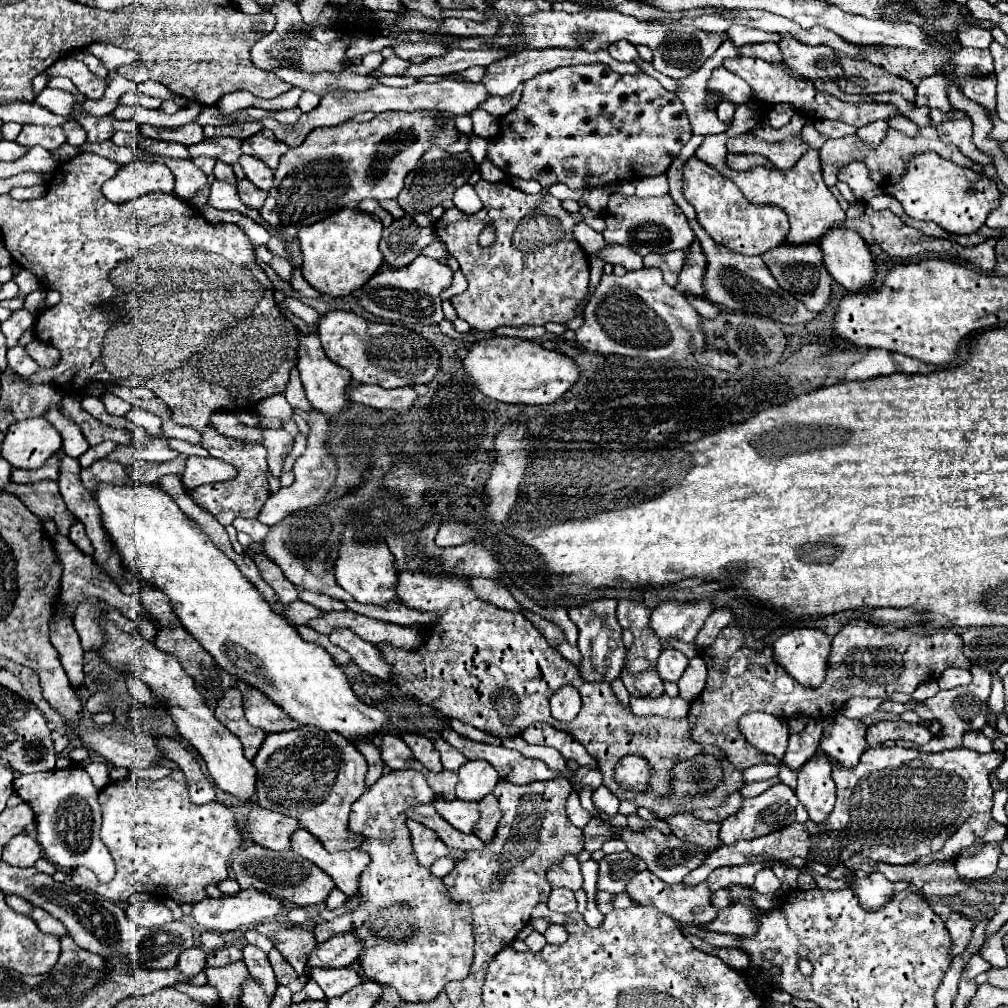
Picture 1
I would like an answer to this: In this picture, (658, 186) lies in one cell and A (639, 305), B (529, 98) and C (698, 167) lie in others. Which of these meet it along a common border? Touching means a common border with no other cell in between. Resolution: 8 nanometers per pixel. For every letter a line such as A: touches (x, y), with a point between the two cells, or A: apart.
A: apart
B: touches (650, 175)
C: apart

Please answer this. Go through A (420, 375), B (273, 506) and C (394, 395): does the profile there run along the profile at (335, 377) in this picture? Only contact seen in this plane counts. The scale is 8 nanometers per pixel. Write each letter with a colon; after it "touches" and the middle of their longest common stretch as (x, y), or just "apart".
A: touches (333, 361)
B: touches (322, 413)
C: touches (347, 394)

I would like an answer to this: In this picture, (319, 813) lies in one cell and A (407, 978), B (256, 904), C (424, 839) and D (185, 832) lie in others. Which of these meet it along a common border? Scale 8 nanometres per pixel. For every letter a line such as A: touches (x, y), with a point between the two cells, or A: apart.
A: touches (348, 819)
B: apart
C: apart
D: apart

